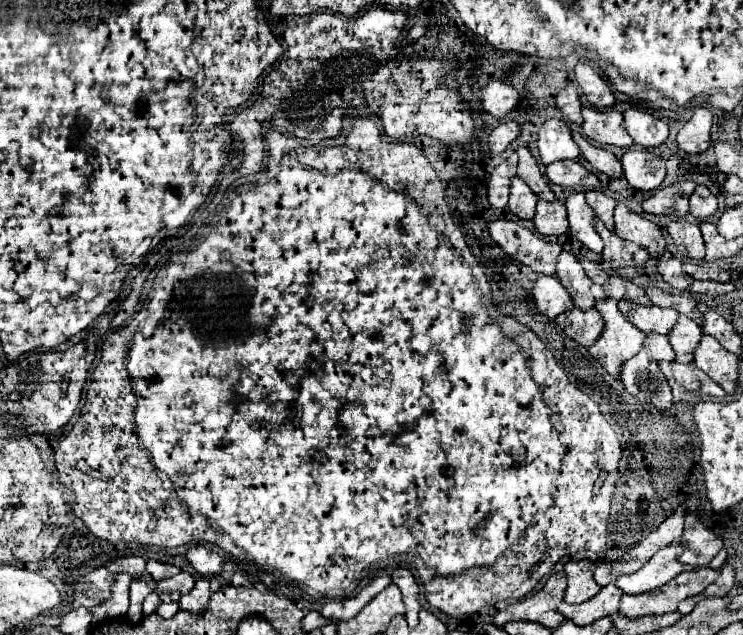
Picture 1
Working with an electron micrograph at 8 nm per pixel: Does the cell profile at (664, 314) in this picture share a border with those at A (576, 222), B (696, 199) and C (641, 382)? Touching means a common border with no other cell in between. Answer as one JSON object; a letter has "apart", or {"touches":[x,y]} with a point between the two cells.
{"A":"apart","B":"apart","C":{"touches":[657,333]}}

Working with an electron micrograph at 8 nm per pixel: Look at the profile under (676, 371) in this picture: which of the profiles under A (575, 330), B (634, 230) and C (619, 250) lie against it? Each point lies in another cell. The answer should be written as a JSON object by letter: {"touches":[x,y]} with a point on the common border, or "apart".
{"A":"apart","B":"apart","C":"apart"}

